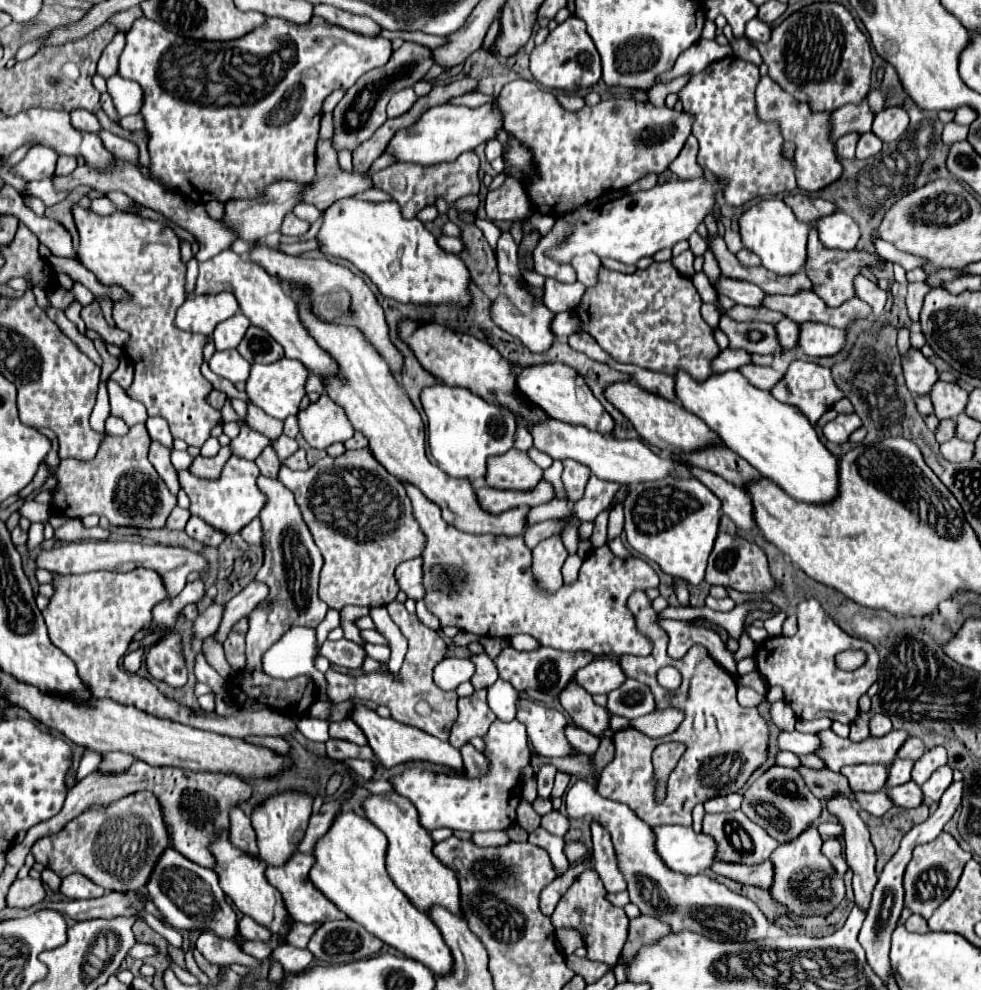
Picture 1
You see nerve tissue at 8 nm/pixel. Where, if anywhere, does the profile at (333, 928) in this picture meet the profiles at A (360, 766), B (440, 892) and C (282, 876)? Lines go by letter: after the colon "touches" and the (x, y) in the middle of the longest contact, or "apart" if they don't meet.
A: apart
B: apart
C: touches (335, 920)

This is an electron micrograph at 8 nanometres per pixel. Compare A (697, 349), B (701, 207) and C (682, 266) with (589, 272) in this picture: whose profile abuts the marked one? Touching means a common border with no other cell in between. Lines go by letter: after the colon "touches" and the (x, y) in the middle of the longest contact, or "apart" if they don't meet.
A: touches (596, 278)
B: touches (585, 253)
C: apart

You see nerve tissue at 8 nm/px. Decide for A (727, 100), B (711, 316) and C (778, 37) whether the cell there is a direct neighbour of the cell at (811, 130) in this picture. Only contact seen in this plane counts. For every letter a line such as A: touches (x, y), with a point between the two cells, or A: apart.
A: touches (761, 118)
B: apart
C: touches (795, 98)

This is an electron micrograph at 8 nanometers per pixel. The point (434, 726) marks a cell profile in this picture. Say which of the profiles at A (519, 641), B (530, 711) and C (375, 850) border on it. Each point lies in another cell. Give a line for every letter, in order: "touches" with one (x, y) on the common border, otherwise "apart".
A: apart
B: apart
C: apart

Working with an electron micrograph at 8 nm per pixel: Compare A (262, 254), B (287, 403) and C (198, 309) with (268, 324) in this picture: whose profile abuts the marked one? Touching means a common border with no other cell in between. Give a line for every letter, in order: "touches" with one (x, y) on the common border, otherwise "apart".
A: touches (267, 272)
B: touches (302, 362)
C: touches (222, 291)

